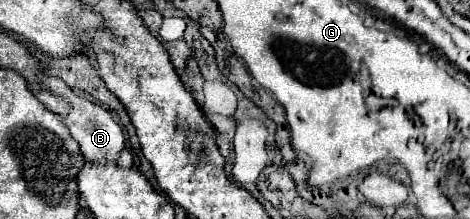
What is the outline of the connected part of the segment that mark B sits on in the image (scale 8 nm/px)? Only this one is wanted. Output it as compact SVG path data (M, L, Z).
M42 76L40 80L42 80L42 88L48 88L48 90L72 100L72 110L70 110L68 116L64 116L64 122L70 128L72 138L80 144L80 150L82 150L86 162L92 162L92 164L116 164L118 156L124 150L124 134L122 134L122 128L118 126L118 122L112 118L112 114L106 108L102 108L102 106L98 106L98 104L94 104L94 102L90 102L86 98L76 96L60 78Z

